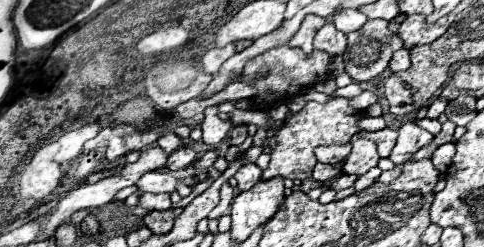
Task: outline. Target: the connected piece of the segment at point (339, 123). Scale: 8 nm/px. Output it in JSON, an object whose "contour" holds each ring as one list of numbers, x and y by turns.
{"contour":[[336,97,326,103,306,103,306,107,298,113,294,113,290,119,282,123,278,133,270,139,270,167,262,173,262,179,272,179,276,175,288,177,288,179,310,179,312,167,314,167,314,147,316,145,336,145,336,143,348,143,354,133,360,131,358,119,364,113,352,109,348,105,348,99]]}

